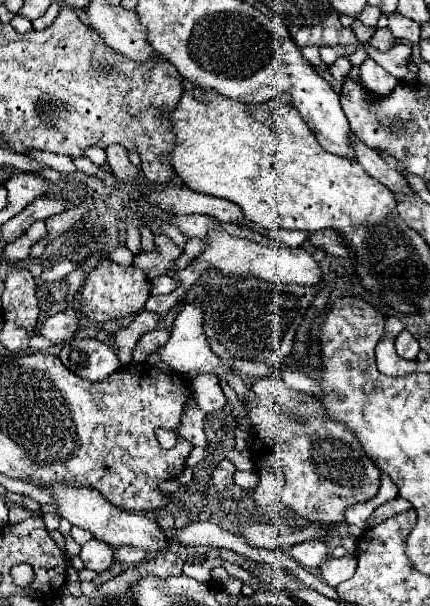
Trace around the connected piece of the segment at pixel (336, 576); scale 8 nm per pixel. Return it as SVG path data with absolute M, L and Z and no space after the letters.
M346 554L344 558L328 558L320 566L320 576L324 578L326 584L336 588L340 582L344 582L344 580L354 576L356 564L358 564L358 558L354 554Z

